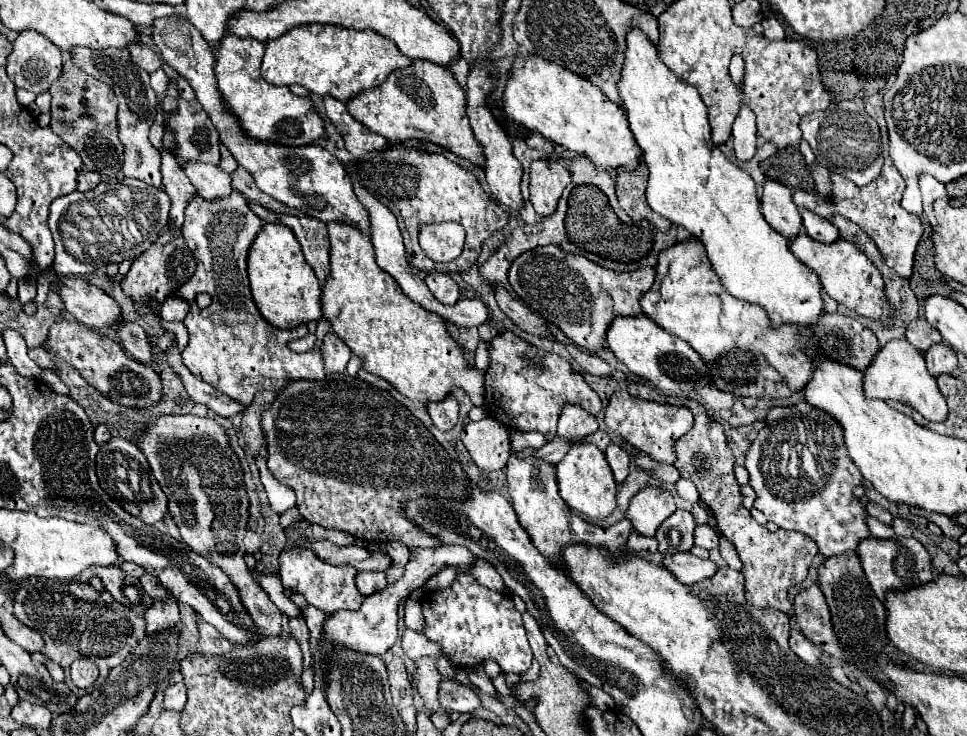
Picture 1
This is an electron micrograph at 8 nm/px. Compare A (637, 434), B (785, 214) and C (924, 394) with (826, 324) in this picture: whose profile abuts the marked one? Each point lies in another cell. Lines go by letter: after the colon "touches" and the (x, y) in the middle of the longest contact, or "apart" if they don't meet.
A: apart
B: apart
C: touches (872, 360)

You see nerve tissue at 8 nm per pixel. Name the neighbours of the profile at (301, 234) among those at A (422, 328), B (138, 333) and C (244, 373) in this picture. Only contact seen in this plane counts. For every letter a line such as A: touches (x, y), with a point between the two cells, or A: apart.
A: touches (328, 254)
B: apart
C: touches (254, 212)

